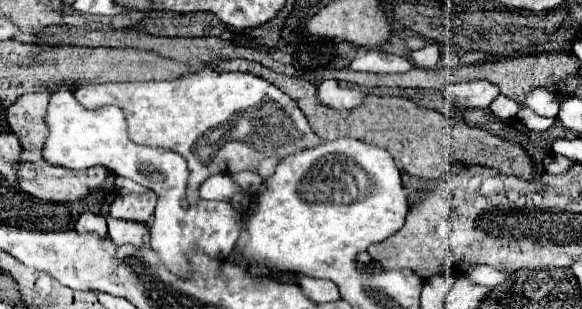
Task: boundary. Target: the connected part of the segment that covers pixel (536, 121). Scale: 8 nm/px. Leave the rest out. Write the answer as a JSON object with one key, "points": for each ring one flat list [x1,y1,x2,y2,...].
{"points":[[523,107,521,111,519,111,519,115,517,115,523,123,525,123,525,127,527,129,531,129,531,131,547,131,551,125,553,125,553,121,555,119,547,119,547,117,541,117,541,115,537,115,537,113,533,113,533,111,529,111,527,107]]}

